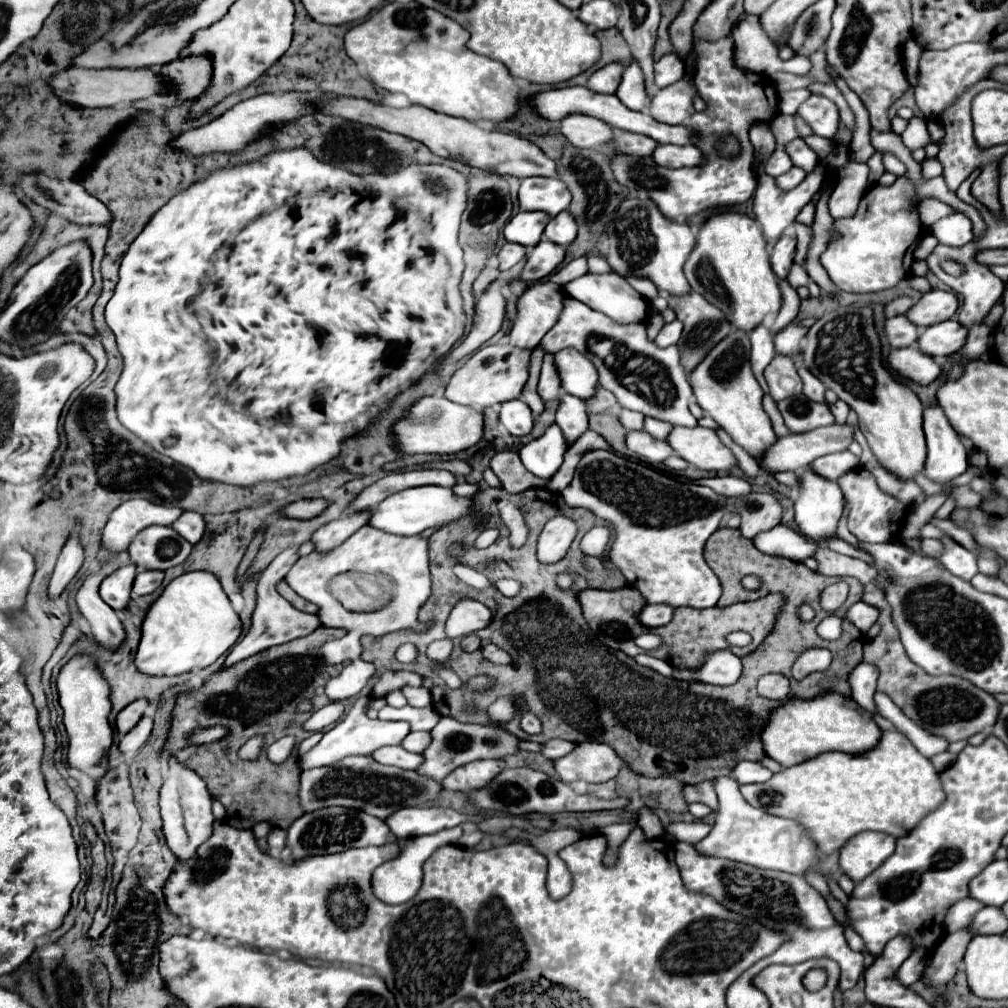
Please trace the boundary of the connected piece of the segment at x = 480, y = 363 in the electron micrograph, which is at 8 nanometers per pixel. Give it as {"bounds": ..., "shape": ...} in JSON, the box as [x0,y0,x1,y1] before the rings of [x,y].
{"bounds":[444,341,530,411],"shape":[[[506,341],[482,347],[450,377],[444,397],[458,405],[474,407],[478,411],[482,411],[484,407],[492,407],[496,403],[520,399],[522,385],[528,379],[528,363],[530,351],[510,347]]]}

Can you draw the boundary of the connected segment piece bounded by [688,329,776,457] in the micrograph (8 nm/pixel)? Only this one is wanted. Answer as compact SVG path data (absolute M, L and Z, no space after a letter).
M734 329L730 337L724 337L706 357L702 363L694 367L694 371L688 373L688 381L694 389L696 403L704 409L706 415L710 415L720 427L724 427L732 439L744 447L752 457L762 455L774 441L776 435L772 433L772 423L762 409L762 395L752 367L750 367L750 339L748 333L742 333L740 329Z

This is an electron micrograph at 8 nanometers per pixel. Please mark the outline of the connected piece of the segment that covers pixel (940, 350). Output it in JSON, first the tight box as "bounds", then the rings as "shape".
{"bounds":[918,319,968,357],"shape":[[[948,319],[940,325],[922,329],[918,337],[918,349],[932,357],[936,355],[950,357],[962,351],[966,343],[966,335],[968,335],[968,329],[964,325],[960,325],[956,319]]]}

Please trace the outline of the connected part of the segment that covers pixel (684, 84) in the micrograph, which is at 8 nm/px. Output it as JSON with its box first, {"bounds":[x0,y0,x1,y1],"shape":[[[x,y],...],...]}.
{"bounds":[650,77,698,125],"shape":[[[682,77],[674,85],[658,89],[650,101],[650,115],[656,121],[668,125],[684,125],[694,113],[694,97],[698,91],[694,89],[694,81],[690,77]]]}

